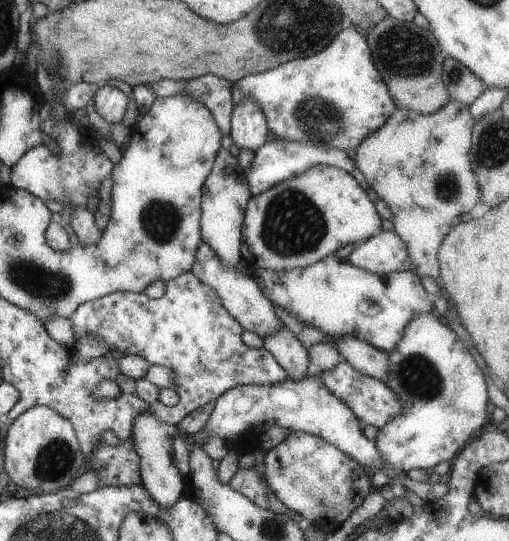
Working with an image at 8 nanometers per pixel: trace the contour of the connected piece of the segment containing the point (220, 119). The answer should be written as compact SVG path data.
M205 74L190 80L159 80L148 87L157 98L179 94L195 98L211 112L222 135L227 135L230 132L230 115L234 106L230 94L231 84L213 74Z

